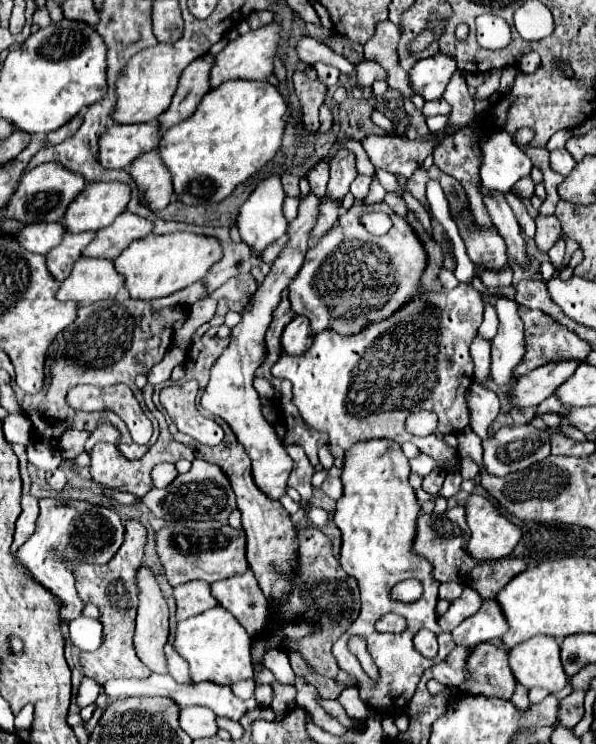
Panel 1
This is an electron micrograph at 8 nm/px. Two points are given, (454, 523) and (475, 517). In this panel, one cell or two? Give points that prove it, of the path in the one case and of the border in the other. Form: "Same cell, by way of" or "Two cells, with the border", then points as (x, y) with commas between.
Two cells, with the border (464, 506), (465, 523), (469, 528), (469, 538), (468, 541), (465, 541), (464, 550), (468, 553), (468, 556), (477, 560), (477, 563)

